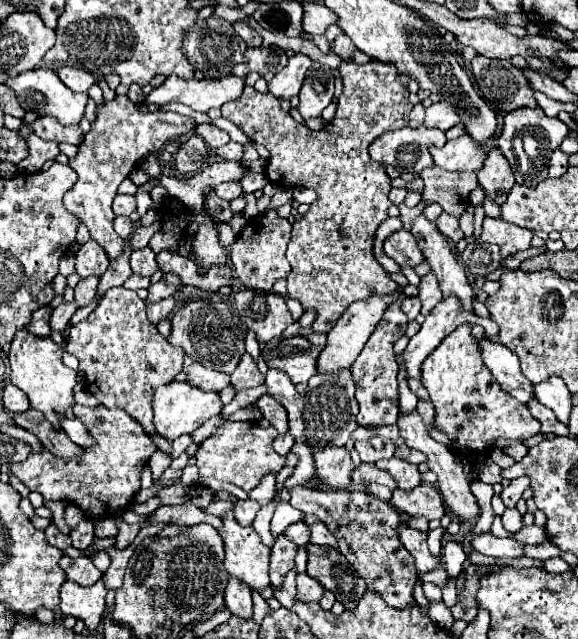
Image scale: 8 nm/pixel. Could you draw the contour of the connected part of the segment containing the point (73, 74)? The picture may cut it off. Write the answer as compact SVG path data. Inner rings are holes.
M60 67L58 69L58 77L66 83L66 87L68 89L72 89L72 91L88 91L94 83L96 83L96 79L88 73L88 71L84 71L84 69L74 69L74 67Z

